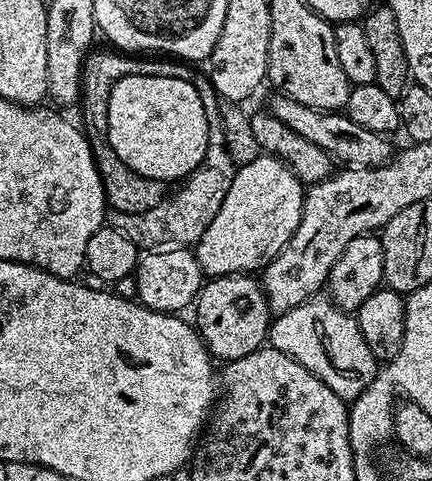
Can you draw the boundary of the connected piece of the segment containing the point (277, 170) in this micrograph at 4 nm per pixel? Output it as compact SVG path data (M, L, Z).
M260 155L236 168L233 187L213 223L194 245L197 263L208 278L251 275L262 270L283 250L301 223L305 186L278 157Z

